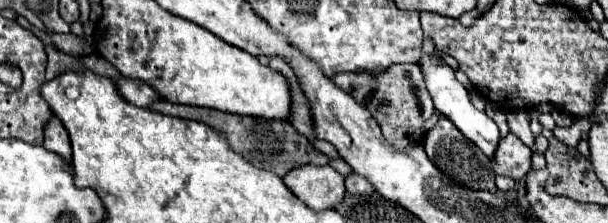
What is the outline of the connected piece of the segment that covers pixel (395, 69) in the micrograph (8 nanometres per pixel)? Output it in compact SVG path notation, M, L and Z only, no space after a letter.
M393 64L387 72L343 72L333 76L345 92L349 92L361 106L365 106L383 130L383 136L395 148L409 148L423 144L423 122L435 114L433 100L425 88L421 68L417 64Z

